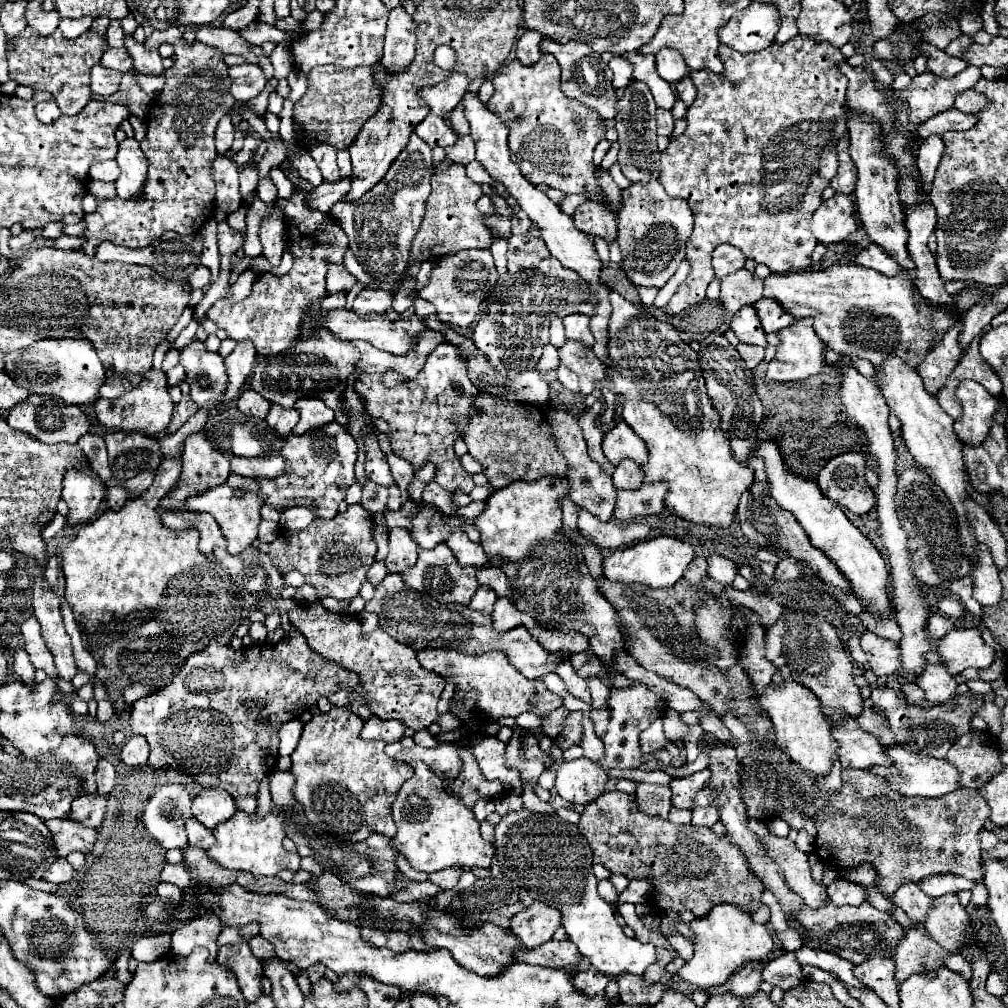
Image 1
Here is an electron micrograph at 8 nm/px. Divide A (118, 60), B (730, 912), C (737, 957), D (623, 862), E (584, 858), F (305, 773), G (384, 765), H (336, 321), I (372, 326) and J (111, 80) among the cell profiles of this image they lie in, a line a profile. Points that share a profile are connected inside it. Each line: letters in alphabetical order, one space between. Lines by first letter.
A
B C
D
E
F G
H I
J

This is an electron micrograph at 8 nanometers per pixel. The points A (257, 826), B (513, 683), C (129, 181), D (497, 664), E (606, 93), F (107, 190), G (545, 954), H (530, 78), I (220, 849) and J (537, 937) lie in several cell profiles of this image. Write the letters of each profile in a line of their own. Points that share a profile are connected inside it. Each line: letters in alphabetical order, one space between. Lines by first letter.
A I
B D
C
E
F
G
H
J

